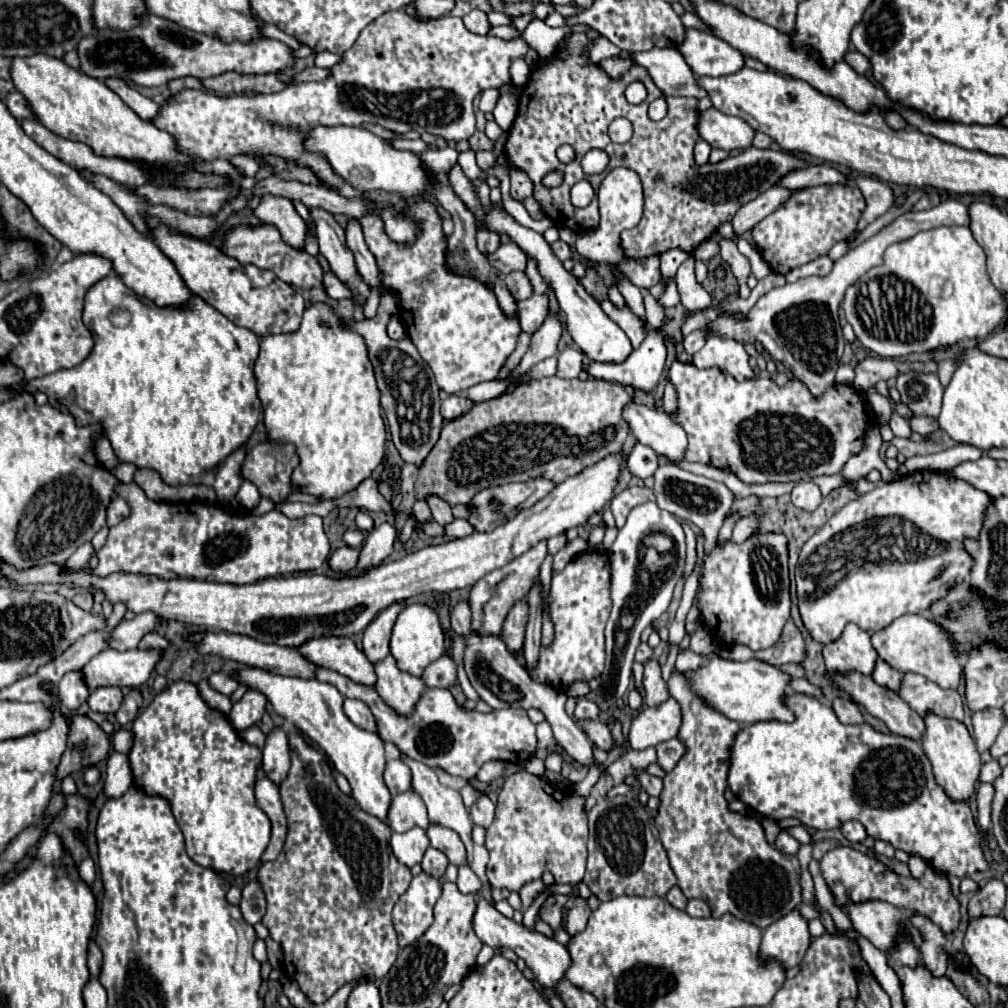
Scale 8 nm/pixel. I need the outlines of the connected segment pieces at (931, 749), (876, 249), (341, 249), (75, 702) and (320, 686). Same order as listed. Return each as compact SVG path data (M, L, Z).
M926 713L924 723L926 723L926 731L920 737L920 745L932 763L936 783L942 785L948 797L952 797L954 801L968 801L968 797L974 793L974 787L978 783L978 773L982 767L974 739L970 737L966 725L960 721L952 721L952 719L936 717L934 713Z
M946 199L938 207L918 213L902 213L892 223L882 227L874 237L866 239L858 247L850 249L844 257L834 261L834 269L824 277L804 277L796 283L786 283L784 287L776 287L768 291L764 297L748 313L748 319L742 321L740 315L724 317L718 315L714 323L708 325L712 335L756 343L760 341L764 349L772 355L772 359L780 361L792 377L798 377L808 385L814 395L824 393L834 383L834 373L840 365L842 351L844 351L844 337L840 327L840 301L848 285L854 285L868 269L882 265L884 251L900 241L914 237L918 231L928 231L942 225L968 225L968 207L956 199Z
M310 209L312 221L316 223L316 235L320 243L320 253L328 259L334 275L352 291L352 303L364 305L370 297L370 287L362 281L352 251L346 247L344 229L334 221L334 217L322 209Z
M72 671L66 673L58 685L58 701L64 709L68 711L76 711L86 699L88 699L88 687L82 681L82 673L80 671Z
M246 667L234 673L234 679L248 689L256 689L266 695L272 703L274 711L294 723L300 731L304 731L310 739L314 739L322 751L334 761L336 769L348 779L352 787L354 801L370 815L378 817L386 823L388 805L390 805L390 791L382 779L384 773L384 741L370 731L356 727L344 713L344 697L334 685L320 683L316 679L298 679L298 677L282 677L268 673L258 667Z

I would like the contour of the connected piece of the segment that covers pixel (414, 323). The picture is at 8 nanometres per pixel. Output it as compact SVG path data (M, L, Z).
M416 199L408 203L408 213L416 213L416 217L424 217L424 233L416 237L416 245L396 245L396 241L388 241L388 235L384 233L384 221L380 217L360 217L360 225L364 231L364 241L372 255L376 257L376 263L384 275L386 289L398 299L400 303L400 319L408 327L408 337L420 351L422 359L430 365L436 383L442 391L448 395L462 393L464 389L490 381L498 375L498 369L504 365L508 355L516 349L516 341L520 335L520 323L516 315L506 315L494 291L480 283L474 277L458 275L454 273L446 263L446 235L442 233L442 219L438 215L438 209L428 199Z

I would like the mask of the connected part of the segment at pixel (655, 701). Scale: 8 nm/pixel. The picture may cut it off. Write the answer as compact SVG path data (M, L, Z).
M650 659L644 663L644 679L642 679L642 687L646 691L646 705L654 707L664 703L670 693L668 693L668 683L662 679L662 671L656 659Z

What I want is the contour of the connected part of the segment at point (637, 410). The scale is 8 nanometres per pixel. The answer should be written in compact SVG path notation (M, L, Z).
M630 401L624 405L624 421L636 441L652 447L658 455L666 455L670 461L680 461L686 451L686 433L668 415L648 409L646 405Z

